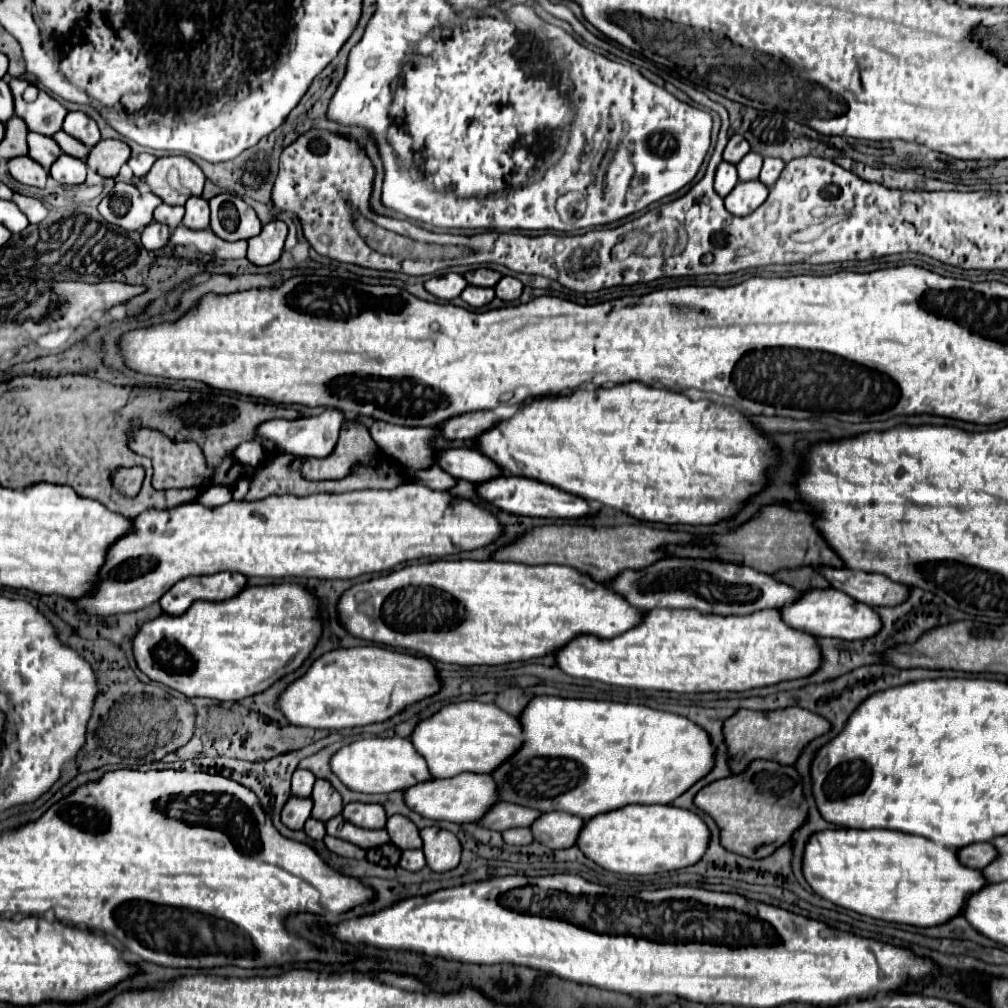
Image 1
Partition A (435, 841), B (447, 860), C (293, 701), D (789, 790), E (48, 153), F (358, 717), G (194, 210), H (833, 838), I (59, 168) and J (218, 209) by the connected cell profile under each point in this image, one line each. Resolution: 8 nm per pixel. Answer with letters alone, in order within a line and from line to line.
A B
C F
D
E
G
H
I
J

